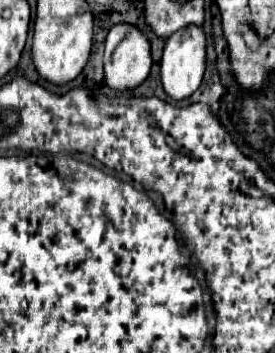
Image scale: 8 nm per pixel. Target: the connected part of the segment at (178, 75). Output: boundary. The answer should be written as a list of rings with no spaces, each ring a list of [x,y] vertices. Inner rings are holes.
[[[186,26],[178,30],[172,38],[166,40],[162,62],[160,62],[160,76],[164,90],[170,98],[182,100],[188,98],[202,82],[204,76],[204,64],[206,64],[206,34],[202,26]]]

